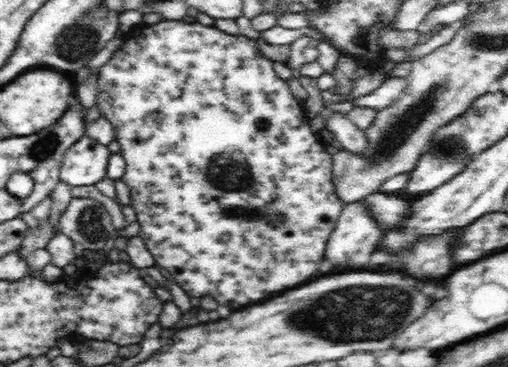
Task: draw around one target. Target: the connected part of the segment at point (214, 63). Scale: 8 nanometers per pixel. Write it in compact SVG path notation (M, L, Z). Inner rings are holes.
M161 20L161 23L156 24L145 24L139 25L131 31L125 33L125 39L122 45L119 47L115 53L110 57L110 59L99 69L97 69L97 81L99 88L97 89L98 95L96 100L96 105L99 107L102 116L104 116L114 127L114 133L116 134L116 140L121 146L120 155L125 159L126 170L122 175L122 180L127 183L132 202L130 205L136 211L137 222L141 226L141 230L138 235L144 239L147 249L152 253L155 258L156 265L160 267L165 274L175 280L179 284L183 291L187 292L191 297L205 297L210 295L215 299L218 305L225 305L225 307L231 307L231 309L237 309L237 307L243 307L243 305L251 305L251 303L257 303L261 299L271 299L275 297L273 293L279 291L282 293L285 289L295 288L301 286L303 281L311 279L311 275L321 273L322 266L324 262L324 251L325 246L328 245L329 235L332 234L334 227L337 224L339 214L343 210L345 204L337 198L335 190L333 190L333 184L331 184L331 179L333 179L333 151L329 151L329 147L324 142L321 142L321 135L317 135L317 131L313 131L313 123L308 123L305 119L305 106L302 107L302 99L297 99L297 95L291 93L289 85L283 79L279 79L273 71L273 63L269 61L269 58L262 56L260 54L259 41L253 41L253 39L247 39L243 35L230 35L227 34L219 28L215 29L215 25L207 26L201 24L200 22L190 22L181 23L183 20ZM233 187L245 187L245 191L223 191L223 189L233 189Z

